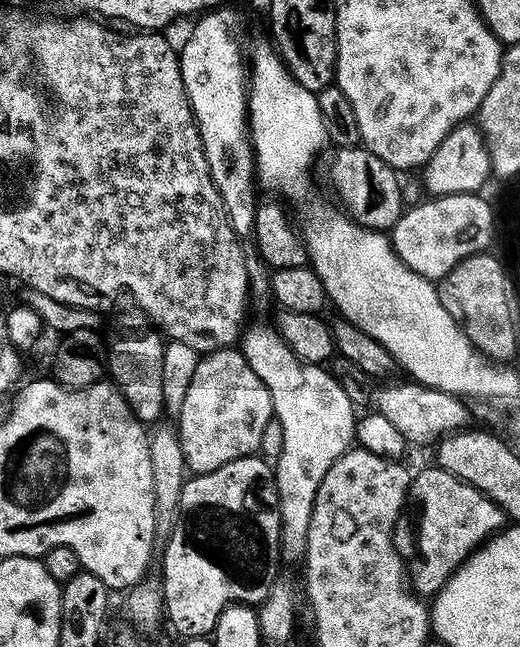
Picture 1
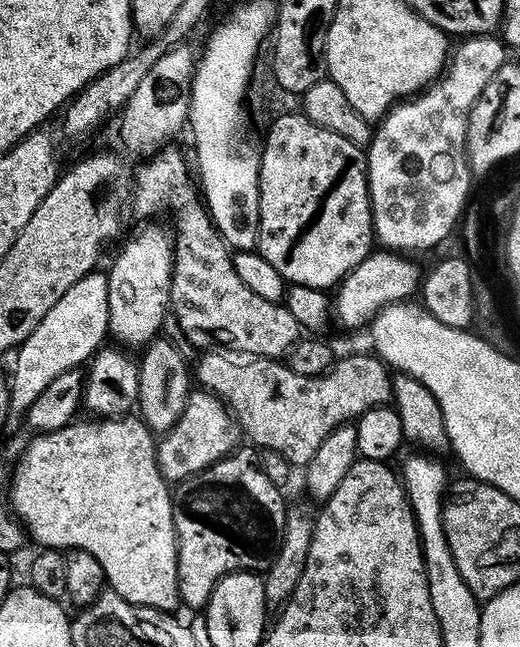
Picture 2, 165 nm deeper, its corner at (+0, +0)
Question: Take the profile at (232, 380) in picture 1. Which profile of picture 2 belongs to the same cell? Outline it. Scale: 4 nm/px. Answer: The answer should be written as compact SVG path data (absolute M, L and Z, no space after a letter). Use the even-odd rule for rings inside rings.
M189 391L188 401L182 410L182 418L168 432L159 437L156 445L156 464L161 475L169 482L185 480L198 472L205 472L211 464L217 464L237 451L242 432L228 405L211 392Z

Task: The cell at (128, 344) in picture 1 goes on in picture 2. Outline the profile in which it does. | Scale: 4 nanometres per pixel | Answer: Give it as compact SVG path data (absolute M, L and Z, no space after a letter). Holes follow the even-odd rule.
M160 226L144 228L117 256L108 277L108 330L117 345L143 349L161 335L163 318L170 312L174 236Z

